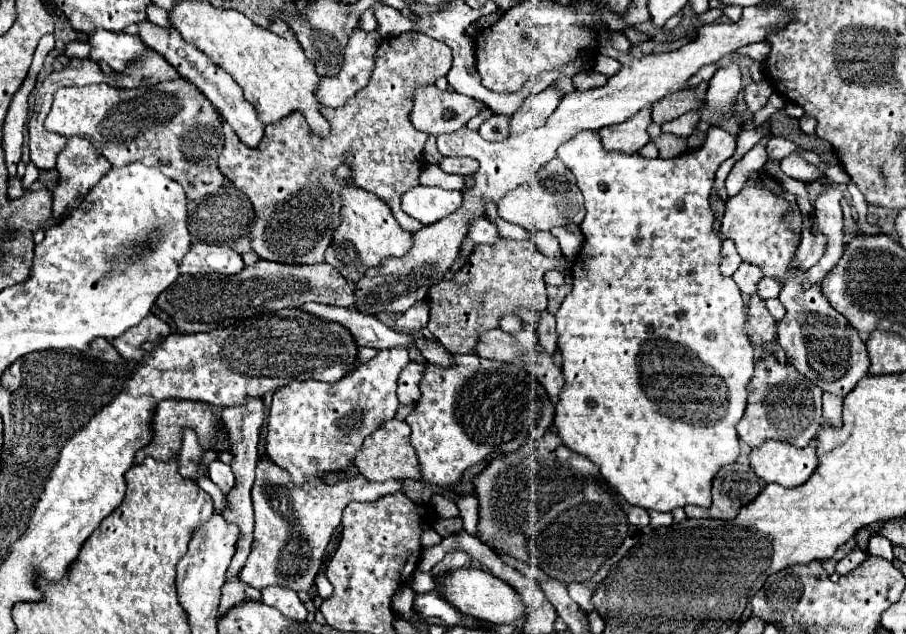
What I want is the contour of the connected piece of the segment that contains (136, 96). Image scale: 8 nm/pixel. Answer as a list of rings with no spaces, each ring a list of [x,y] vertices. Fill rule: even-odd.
[[[189,79],[161,81],[135,89],[119,89],[107,83],[85,87],[61,87],[45,119],[45,129],[63,137],[83,137],[99,149],[113,167],[133,161],[153,165],[177,181],[189,199],[215,193],[223,183],[217,157],[225,135],[219,109]]]

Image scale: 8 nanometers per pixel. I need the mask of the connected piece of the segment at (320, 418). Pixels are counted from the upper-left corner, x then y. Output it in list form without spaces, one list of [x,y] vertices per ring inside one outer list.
[[[383,349],[337,383],[291,381],[285,389],[275,391],[267,419],[265,449],[269,459],[287,469],[295,485],[307,477],[323,477],[329,471],[347,469],[363,439],[381,427],[383,421],[393,419],[399,407],[397,379],[407,363],[407,349]]]

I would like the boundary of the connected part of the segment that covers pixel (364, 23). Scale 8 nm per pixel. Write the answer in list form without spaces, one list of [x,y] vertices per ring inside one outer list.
[[[371,8],[366,10],[362,14],[360,18],[359,26],[361,27],[361,29],[367,32],[374,31],[377,28],[377,20]]]

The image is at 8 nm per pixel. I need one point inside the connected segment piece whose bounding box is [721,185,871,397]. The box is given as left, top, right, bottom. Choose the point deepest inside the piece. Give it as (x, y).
(819, 341)

